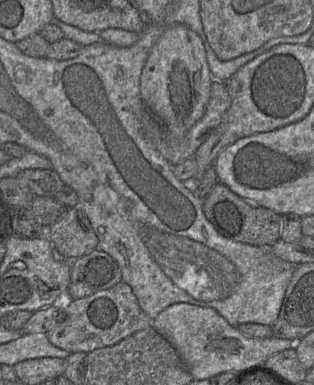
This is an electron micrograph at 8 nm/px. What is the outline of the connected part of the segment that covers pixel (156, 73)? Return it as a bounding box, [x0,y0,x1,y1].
[140,24,213,136]

